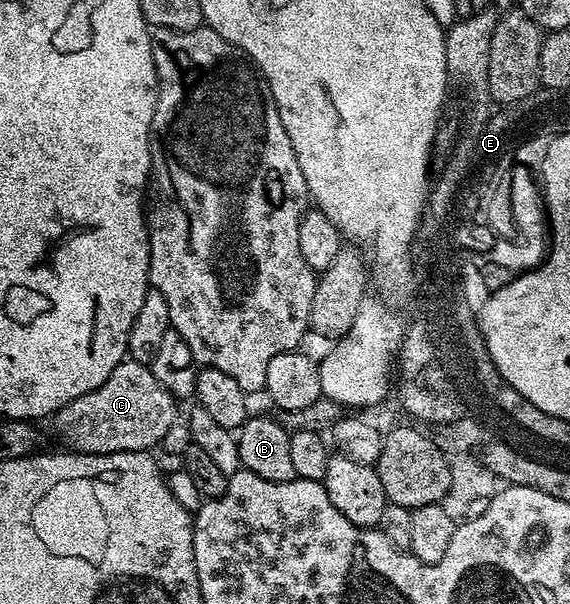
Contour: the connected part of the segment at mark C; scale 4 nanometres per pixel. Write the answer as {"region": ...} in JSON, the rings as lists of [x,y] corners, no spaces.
{"region":[[[124,360],[109,372],[109,380],[85,396],[77,396],[53,416],[55,430],[68,451],[77,454],[154,451],[154,446],[175,426],[177,400],[153,376],[145,362]]]}

